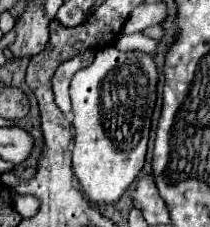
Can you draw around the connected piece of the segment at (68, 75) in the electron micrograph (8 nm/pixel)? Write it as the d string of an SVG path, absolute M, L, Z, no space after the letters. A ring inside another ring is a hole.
M87 50L87 52L79 54L79 56L75 56L75 58L71 58L71 60L63 62L63 64L57 68L55 76L53 76L55 102L57 102L57 106L61 108L61 112L63 112L67 118L71 118L69 82L71 82L71 78L73 78L73 74L75 74L77 70L83 70L85 66L89 66L89 64L93 62L93 58L95 58L95 52L93 52L93 50Z

